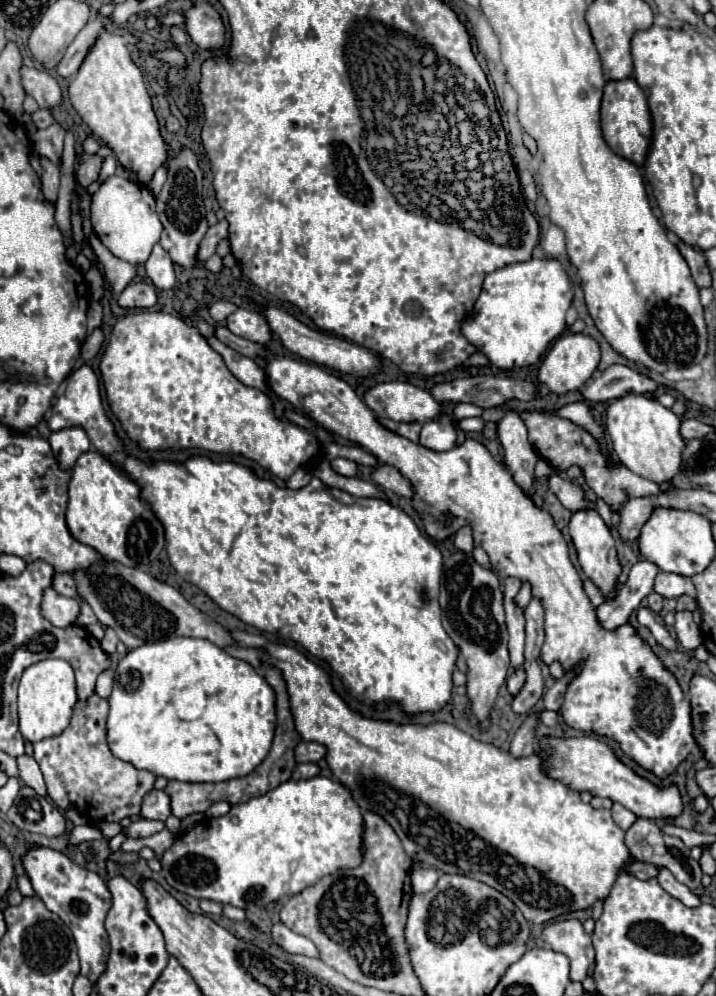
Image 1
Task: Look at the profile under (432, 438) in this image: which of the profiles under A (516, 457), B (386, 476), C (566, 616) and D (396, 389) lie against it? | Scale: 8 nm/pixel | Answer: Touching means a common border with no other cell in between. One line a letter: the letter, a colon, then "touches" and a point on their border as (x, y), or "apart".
A: apart
B: apart
C: touches (435, 449)
D: touches (431, 419)

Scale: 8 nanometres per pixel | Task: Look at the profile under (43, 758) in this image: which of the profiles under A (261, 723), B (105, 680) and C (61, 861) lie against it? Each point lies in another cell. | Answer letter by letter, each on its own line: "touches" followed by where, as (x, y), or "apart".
A: touches (113, 753)
B: touches (99, 696)
C: apart

